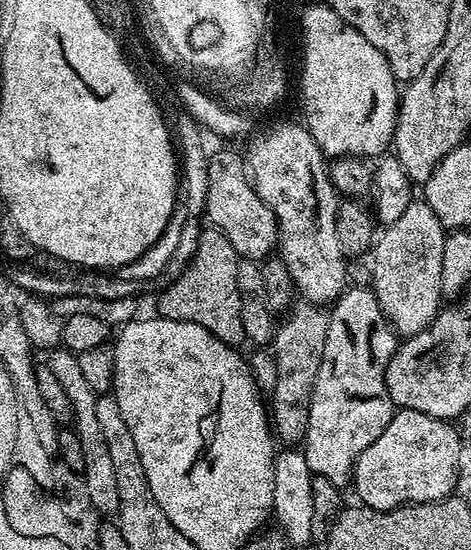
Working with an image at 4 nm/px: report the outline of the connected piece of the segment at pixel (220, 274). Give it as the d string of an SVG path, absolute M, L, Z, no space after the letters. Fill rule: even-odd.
M204 228L197 239L197 251L193 251L193 259L189 259L185 271L181 271L181 275L169 283L166 291L158 294L158 316L197 323L197 327L205 327L205 331L221 339L221 343L232 347L242 346L247 336L241 324L241 291L237 291L237 267L240 260L233 243L225 239L220 229Z

